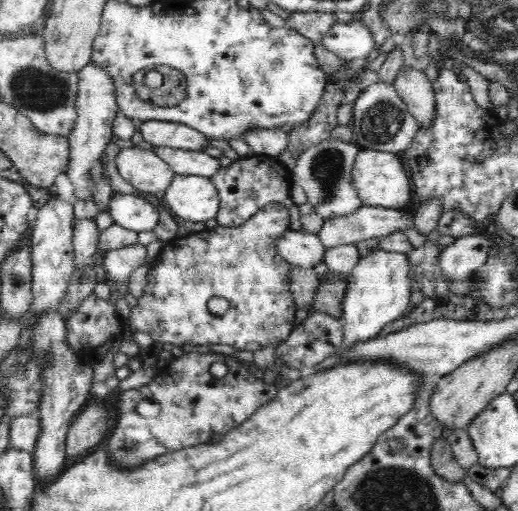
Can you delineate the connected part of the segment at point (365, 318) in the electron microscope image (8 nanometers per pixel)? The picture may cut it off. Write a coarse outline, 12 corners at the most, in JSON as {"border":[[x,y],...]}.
{"border":[[376,250],[347,276],[340,353],[403,318],[411,296],[405,254]]}

